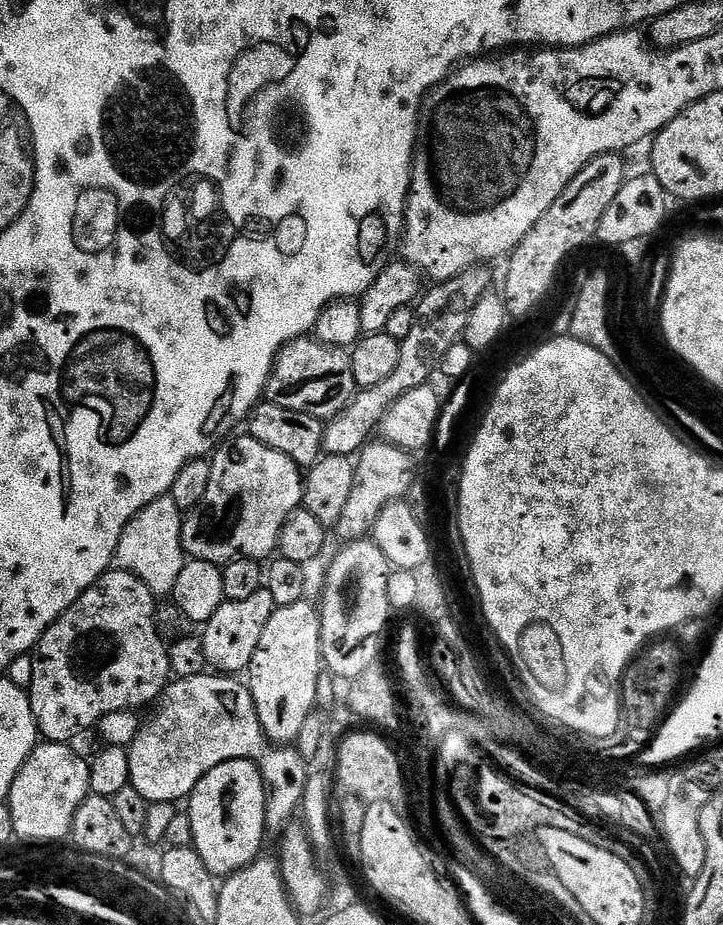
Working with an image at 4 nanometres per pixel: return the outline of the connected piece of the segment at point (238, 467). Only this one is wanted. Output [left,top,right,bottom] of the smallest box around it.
[184,458,252,566]

